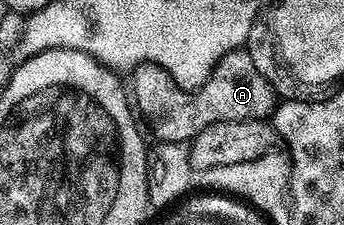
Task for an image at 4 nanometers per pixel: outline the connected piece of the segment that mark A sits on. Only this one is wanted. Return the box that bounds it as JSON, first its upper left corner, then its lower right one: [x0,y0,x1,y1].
[144,54,278,144]

